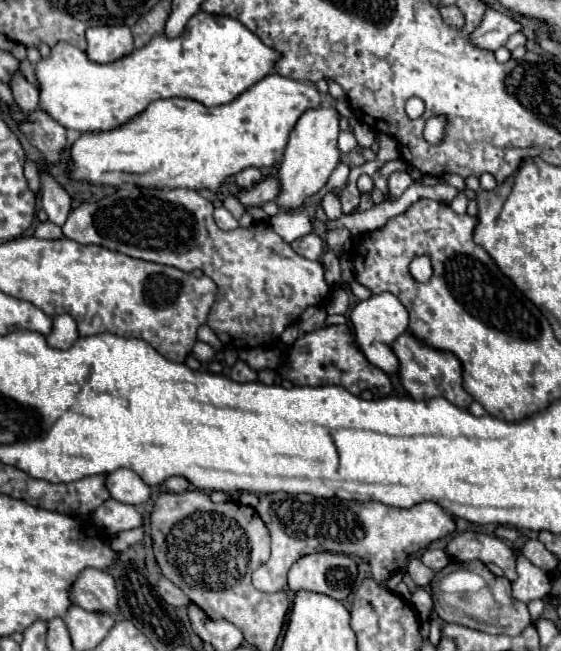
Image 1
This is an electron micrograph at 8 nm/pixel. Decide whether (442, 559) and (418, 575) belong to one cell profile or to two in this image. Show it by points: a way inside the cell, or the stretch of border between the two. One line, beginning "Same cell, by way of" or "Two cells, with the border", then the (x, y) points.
Two cells, with the border (419, 555), (419, 558), (422, 560), (422, 563), (424, 563), (426, 567), (429, 567), (430, 569), (433, 569), (436, 572)

